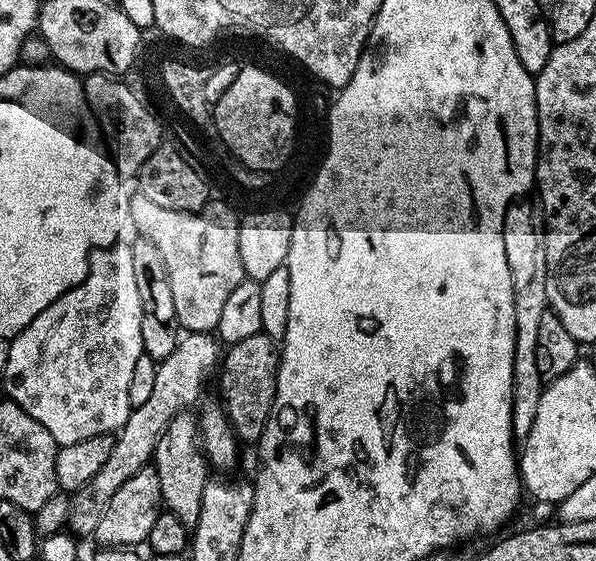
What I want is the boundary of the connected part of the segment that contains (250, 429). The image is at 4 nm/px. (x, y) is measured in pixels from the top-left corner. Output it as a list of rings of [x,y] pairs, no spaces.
[[[263,333],[231,344],[223,352],[222,362],[218,367],[221,399],[219,402],[224,408],[228,424],[232,426],[232,432],[241,444],[255,444],[262,437],[274,405],[279,368],[280,347],[277,340]]]

